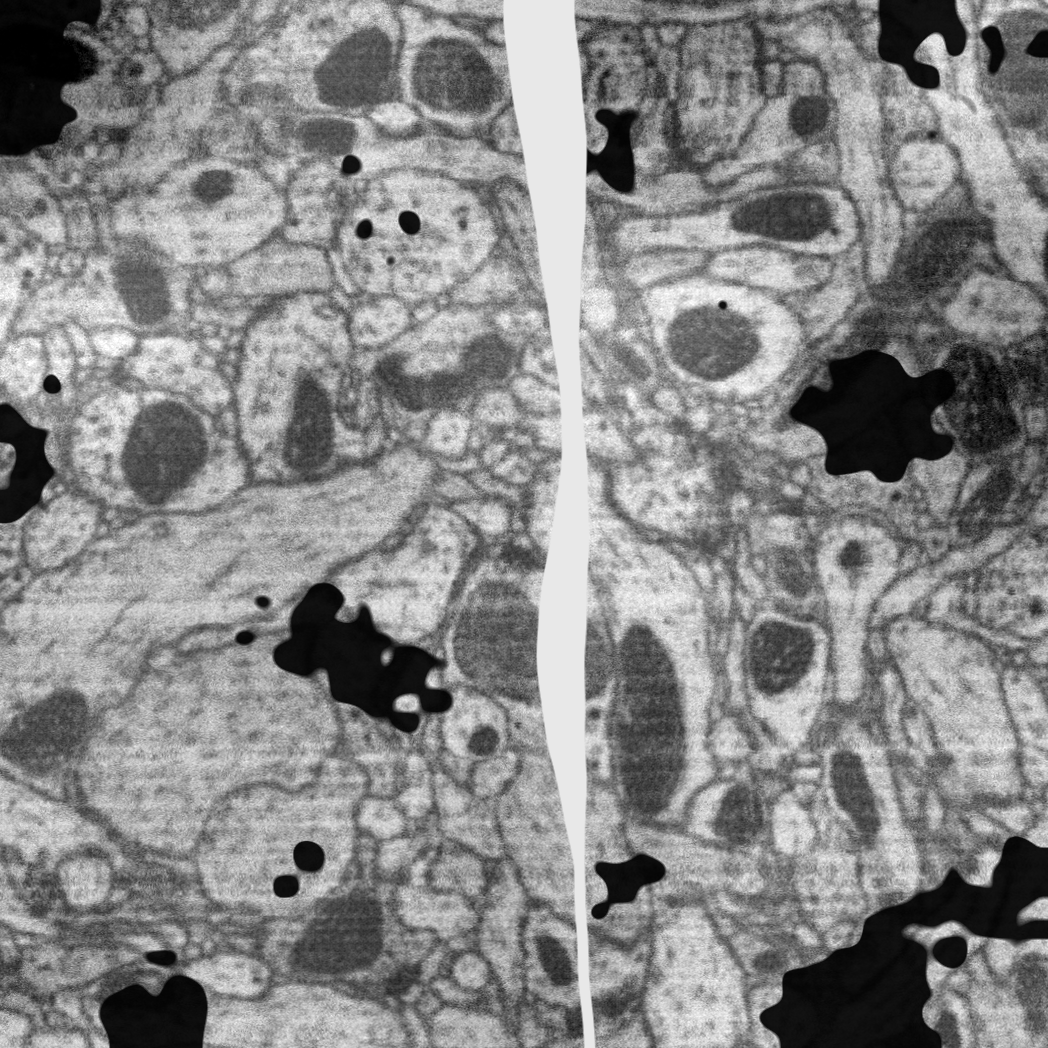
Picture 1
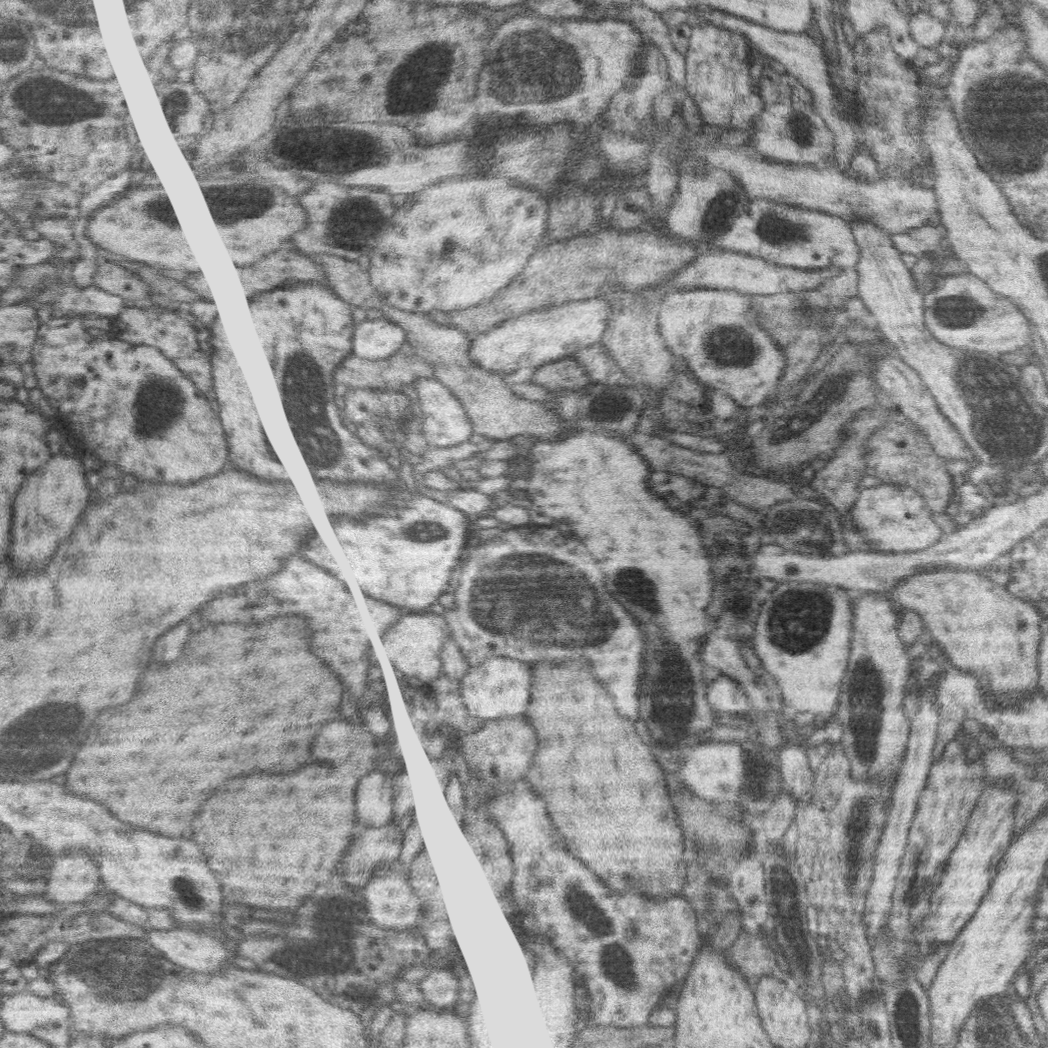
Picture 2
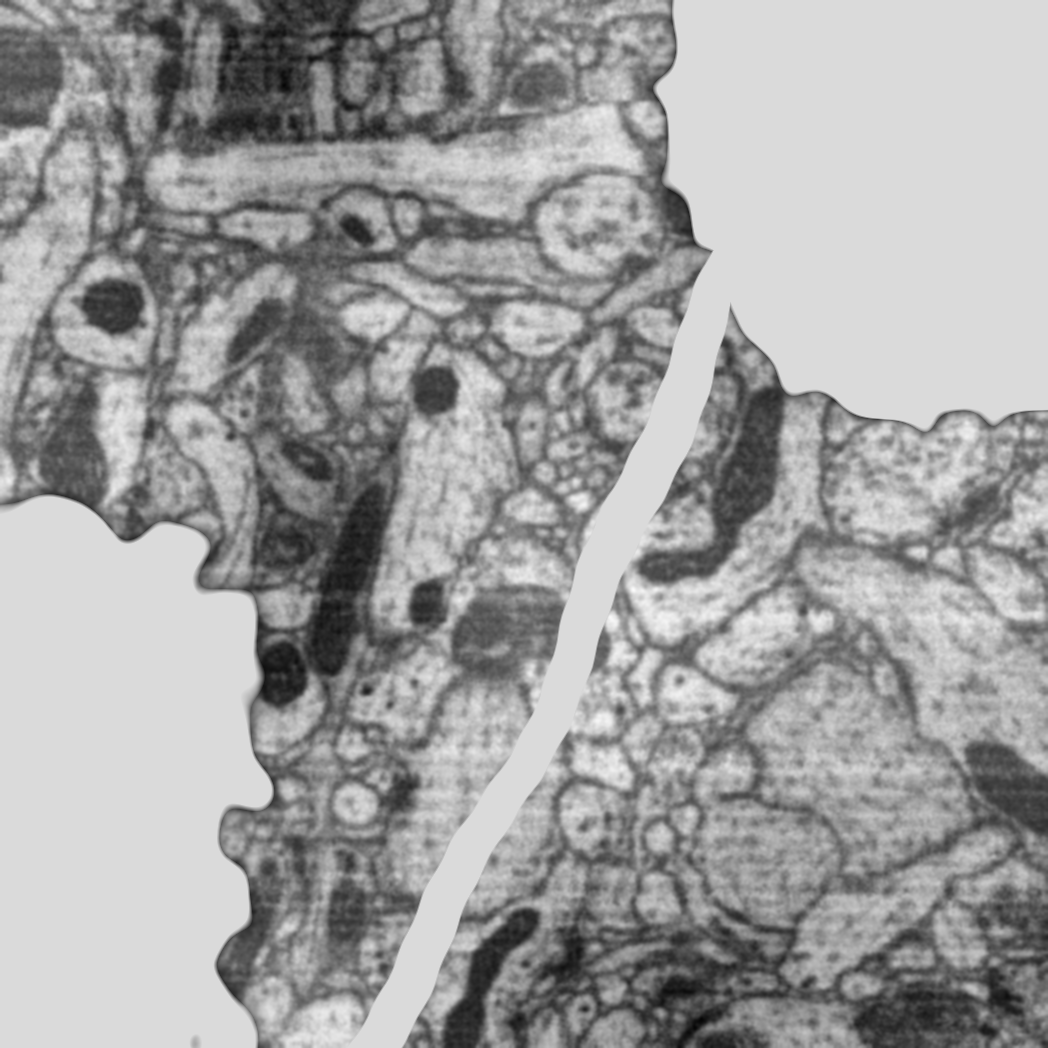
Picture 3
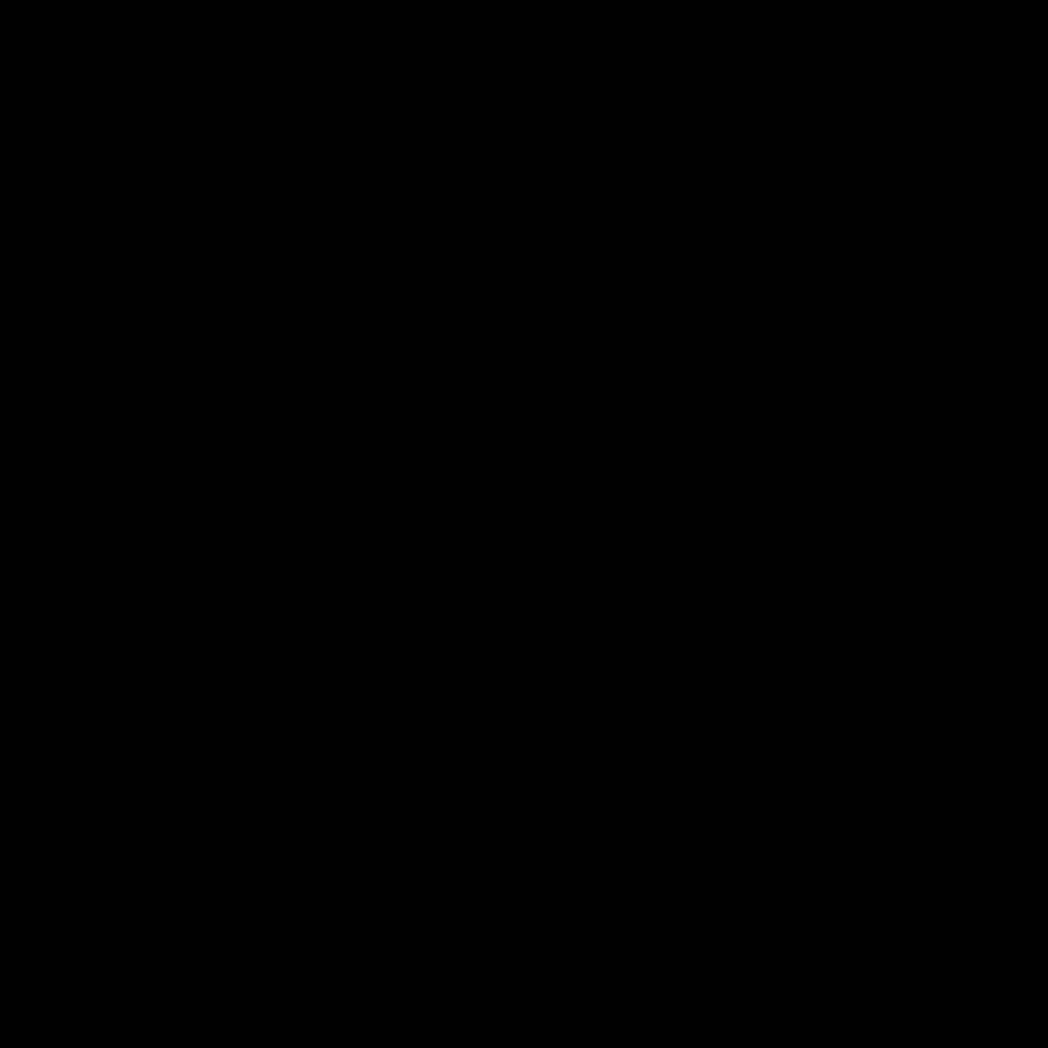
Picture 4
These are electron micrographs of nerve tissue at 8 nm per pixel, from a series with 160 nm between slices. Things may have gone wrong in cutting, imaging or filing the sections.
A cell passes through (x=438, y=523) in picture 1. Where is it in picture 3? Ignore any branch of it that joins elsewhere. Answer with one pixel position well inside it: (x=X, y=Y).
(x=705, y=553)

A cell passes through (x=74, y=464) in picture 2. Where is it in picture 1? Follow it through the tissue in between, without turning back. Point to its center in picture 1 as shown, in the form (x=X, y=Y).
(x=60, y=530)

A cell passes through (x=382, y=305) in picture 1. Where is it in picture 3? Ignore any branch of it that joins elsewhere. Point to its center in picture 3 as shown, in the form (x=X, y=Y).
(x=653, y=325)

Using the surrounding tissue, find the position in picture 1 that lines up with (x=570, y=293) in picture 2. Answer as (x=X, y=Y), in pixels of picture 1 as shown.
(x=527, y=287)

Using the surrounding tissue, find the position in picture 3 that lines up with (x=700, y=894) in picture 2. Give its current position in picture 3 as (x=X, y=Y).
(x=359, y=906)

